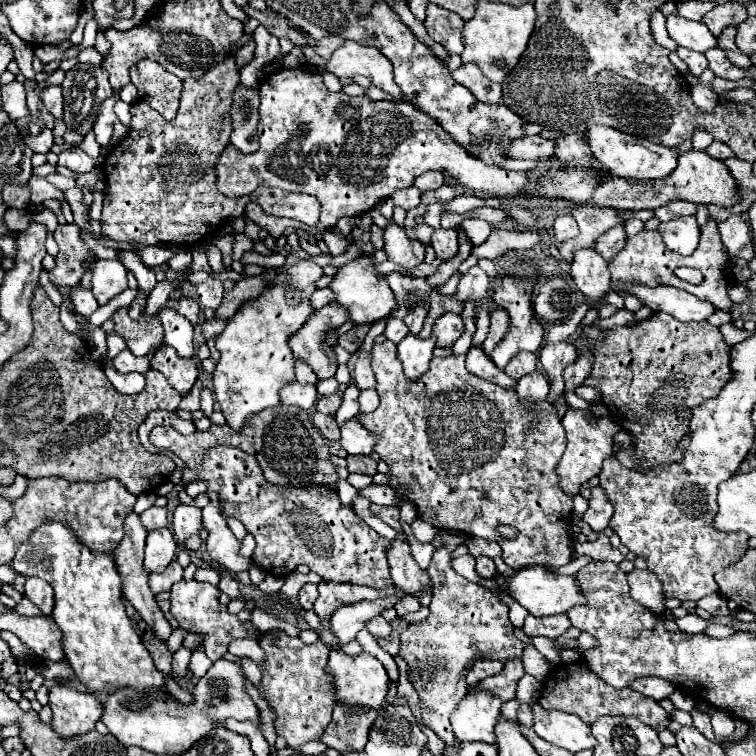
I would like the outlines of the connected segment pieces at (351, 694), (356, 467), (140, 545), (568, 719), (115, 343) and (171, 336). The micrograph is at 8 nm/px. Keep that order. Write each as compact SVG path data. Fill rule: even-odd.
M332 650L326 668L328 668L328 674L332 676L338 704L344 704L348 708L380 708L382 706L382 702L388 694L390 678L384 670L382 662L376 660L372 654L362 652L360 656L348 656L344 652Z
M348 456L348 470L374 476L376 474L376 460L372 460L370 456Z
M128 514L126 516L126 522L124 522L124 538L120 542L120 546L114 550L114 556L116 556L116 568L124 580L122 588L124 588L124 596L132 602L132 606L136 608L136 612L142 616L142 620L150 626L150 630L156 634L156 638L162 638L166 640L170 634L172 634L172 628L168 624L168 620L164 618L164 614L160 612L156 600L154 600L154 594L150 592L148 588L148 572L144 572L142 568L142 560L144 560L144 540L146 540L146 528L142 526L140 522L140 516L138 514Z
M532 704L532 714L532 730L554 746L560 746L570 752L580 752L596 748L598 744L590 732L590 724L582 722L578 716L556 710L544 710L540 704Z
M112 332L112 334L110 334L110 336L108 336L108 351L109 351L109 353L111 353L111 354L109 354L110 366L112 366L111 363L112 363L113 358L117 354L122 352L122 350L124 350L124 348L126 348L126 344L124 344L124 340L120 340L120 338L118 338L118 336L114 336L114 332Z
M162 310L160 320L166 332L166 344L172 346L180 358L194 358L196 346L194 346L194 328L184 316L172 310Z

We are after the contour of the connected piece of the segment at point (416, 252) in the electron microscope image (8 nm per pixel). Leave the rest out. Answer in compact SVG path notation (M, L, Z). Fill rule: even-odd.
M390 222L384 230L384 250L392 262L402 264L406 268L414 268L424 262L426 246L420 240L412 240L406 236L406 230L396 222Z

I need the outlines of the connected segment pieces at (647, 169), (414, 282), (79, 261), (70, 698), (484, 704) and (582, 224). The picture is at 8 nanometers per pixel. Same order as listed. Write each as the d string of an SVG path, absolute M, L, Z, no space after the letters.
M590 128L588 130L588 144L590 150L594 154L594 158L598 162L604 164L604 168L618 178L626 178L626 180L656 180L656 178L664 178L670 172L674 172L674 168L678 166L678 156L676 150L664 148L660 144L652 144L648 140L640 140L636 136L628 136L622 132L616 132L612 128Z
M390 274L386 280L390 282L390 288L398 300L398 308L392 312L392 316L404 320L410 334L418 334L428 312L428 296L432 286L426 282L426 278L410 278L402 274Z
M64 224L54 230L54 240L60 248L56 254L56 266L48 272L50 282L56 286L76 286L84 272L88 260L88 246L80 240L78 224Z
M68 686L50 688L50 704L48 706L52 708L52 724L50 726L62 738L74 738L74 736L94 730L94 724L102 716L102 704L94 694L82 694Z
M470 690L450 716L456 740L496 744L494 726L500 718L500 706L500 698L494 696L490 690Z
M582 204L582 206L572 210L572 216L578 222L580 234L576 238L560 244L560 254L564 260L572 260L574 252L580 248L594 246L598 236L602 236L606 230L610 230L616 224L622 224L626 220L618 214L616 208L596 206L596 204Z

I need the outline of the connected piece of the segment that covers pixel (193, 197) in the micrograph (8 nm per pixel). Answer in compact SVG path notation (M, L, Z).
M230 56L210 68L200 78L188 78L184 82L180 110L178 116L166 122L158 112L154 112L148 102L138 100L130 106L130 130L126 138L110 150L102 170L106 176L106 198L102 212L102 234L104 238L116 242L134 242L138 246L176 246L194 247L200 240L208 240L218 228L218 224L226 218L244 216L244 208L250 202L244 200L228 200L220 196L216 188L216 164L220 152L230 142L232 122L228 116L228 108L232 104L232 88L240 82L240 70L236 60Z

